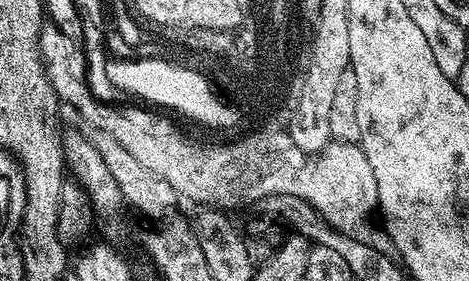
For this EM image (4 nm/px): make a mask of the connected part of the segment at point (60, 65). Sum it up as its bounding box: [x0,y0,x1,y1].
[38,25,379,246]

